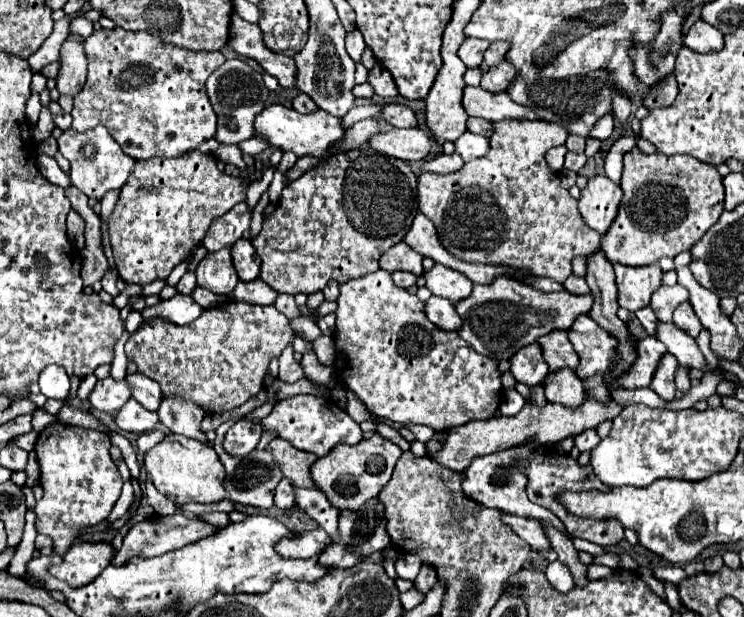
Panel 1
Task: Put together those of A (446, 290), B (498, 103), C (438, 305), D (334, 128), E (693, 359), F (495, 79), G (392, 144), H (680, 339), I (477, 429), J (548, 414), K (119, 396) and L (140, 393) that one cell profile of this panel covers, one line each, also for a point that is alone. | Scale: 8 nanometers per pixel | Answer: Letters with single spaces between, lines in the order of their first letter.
A
B
C
D
E H
F
G
I J
K
L

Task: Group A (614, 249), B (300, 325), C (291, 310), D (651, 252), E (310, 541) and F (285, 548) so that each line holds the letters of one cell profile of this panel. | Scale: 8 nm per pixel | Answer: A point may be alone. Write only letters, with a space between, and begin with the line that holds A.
A D
B
C
E F

